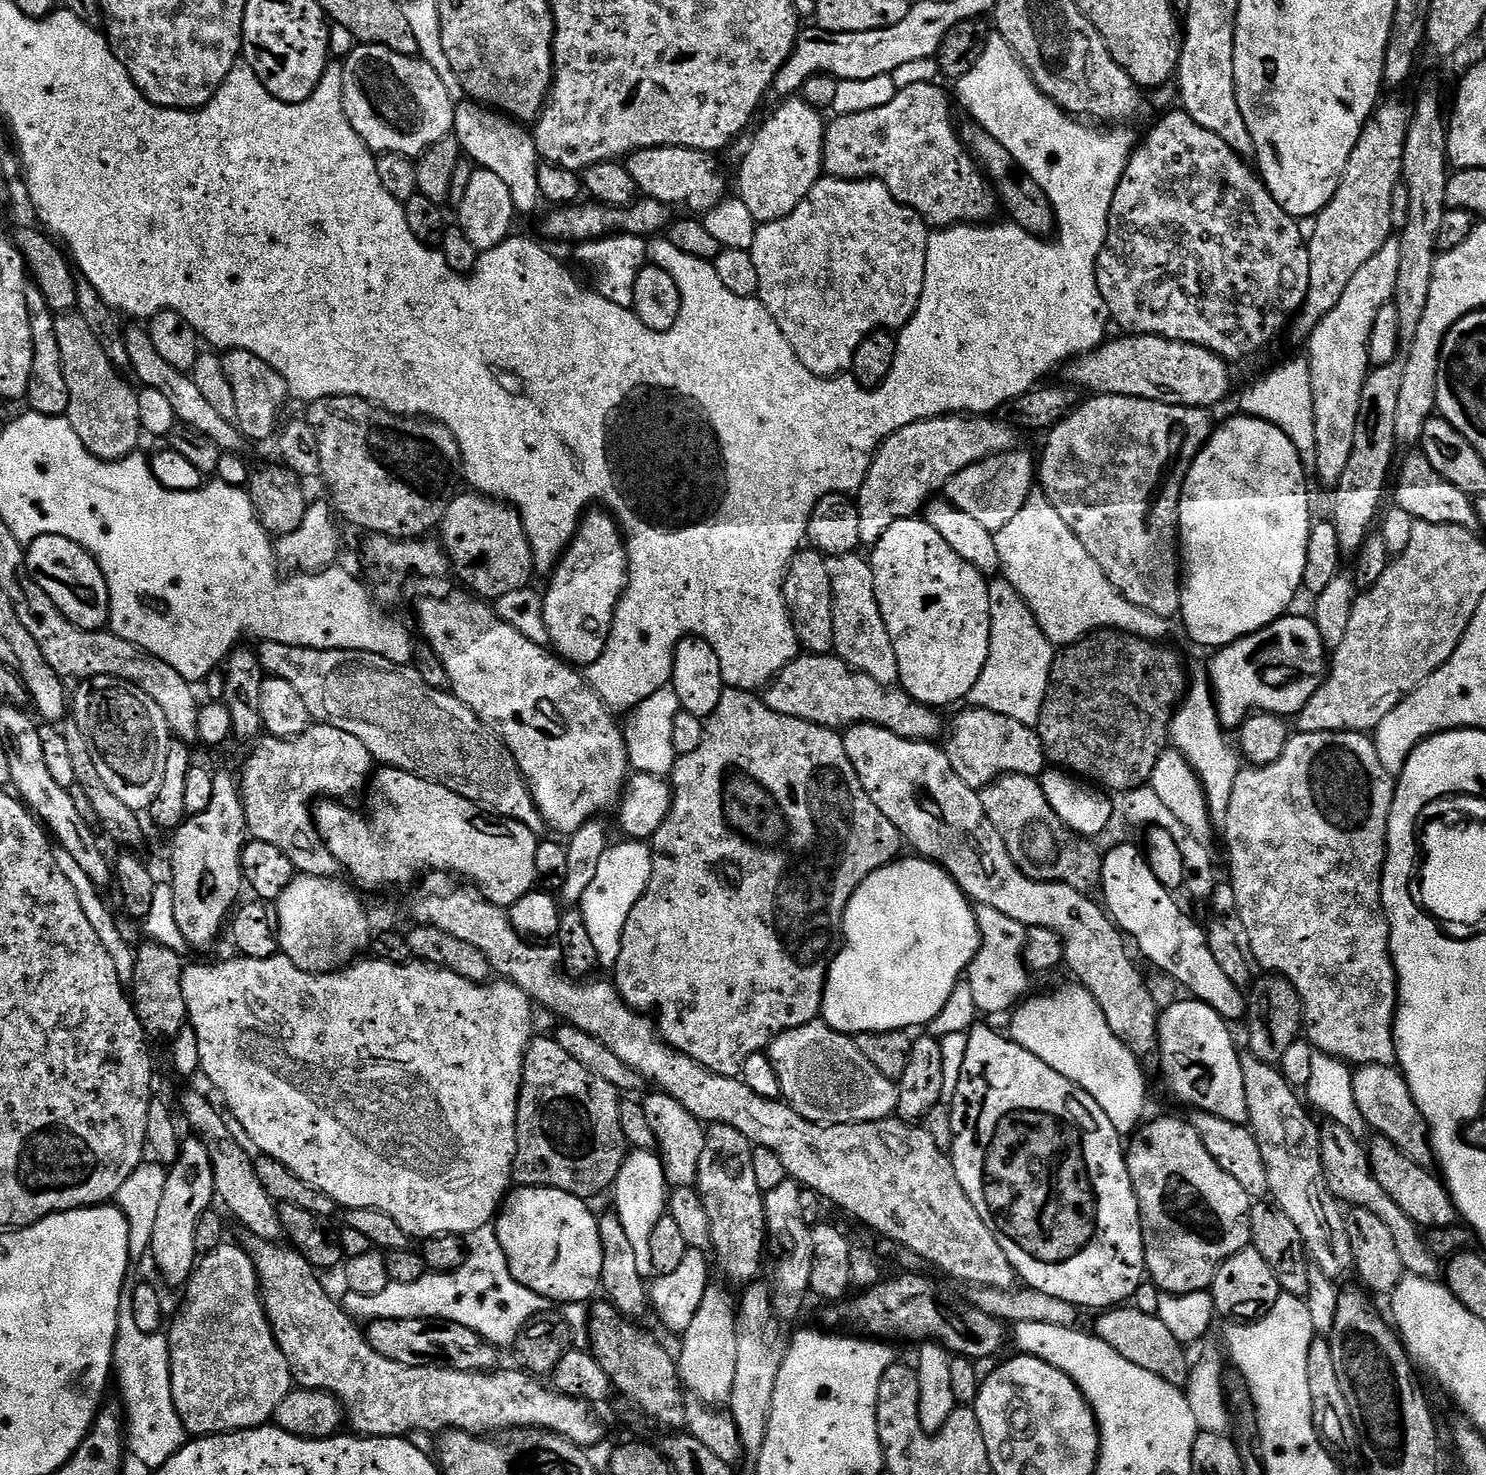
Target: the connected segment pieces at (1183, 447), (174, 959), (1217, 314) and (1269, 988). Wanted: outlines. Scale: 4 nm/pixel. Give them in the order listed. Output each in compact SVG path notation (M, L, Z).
M1092 394L1083 402L1076 405L1063 420L1049 428L1043 437L1044 449L1038 456L1038 488L1044 493L1044 497L1058 510L1062 522L1074 530L1078 542L1086 546L1090 558L1102 566L1102 574L1110 578L1112 585L1121 592L1127 600L1134 602L1134 606L1142 606L1150 614L1160 616L1171 621L1180 614L1180 577L1182 575L1182 561L1178 555L1178 537L1180 534L1180 495L1184 489L1184 479L1188 473L1188 467L1194 462L1194 458L1200 453L1204 443L1212 437L1214 421L1205 409L1187 408L1186 406L1174 406L1166 402L1154 402L1146 398L1134 398L1133 396L1102 396Z
M144 942L141 948L137 947L135 949L135 954L136 961L134 962L134 970L130 981L130 995L133 1004L136 1006L138 1018L149 1037L161 1036L165 1042L171 1041L188 1024L186 998L182 998L182 974L186 967L185 957L181 953L155 942Z
M1183 110L1177 112L1168 112L1152 129L1148 132L1148 137L1144 140L1144 145L1137 147L1132 155L1128 158L1128 165L1122 174L1122 178L1118 182L1118 188L1114 190L1114 202L1110 202L1110 222L1108 223L1108 233L1106 234L1106 242L1104 249L1100 252L1100 257L1096 263L1096 277L1098 278L1098 290L1102 294L1102 298L1108 307L1108 315L1121 329L1124 334L1131 334L1134 336L1161 336L1167 340L1177 340L1178 342L1186 342L1187 344L1197 344L1203 348L1209 348L1215 356L1221 356L1226 362L1233 362L1232 360L1248 360L1251 356L1256 356L1263 350L1267 344L1272 344L1276 340L1276 335L1283 330L1284 327L1289 327L1290 321L1299 313L1304 306L1304 299L1308 293L1310 286L1310 254L1308 253L1308 242L1303 241L1298 232L1297 217L1286 214L1286 210L1282 210L1282 206L1278 206L1278 202L1274 202L1274 198L1270 194L1270 190L1264 181L1260 179L1259 175L1250 167L1248 169L1249 161L1245 157L1236 153L1234 149L1222 142L1222 138L1218 138L1217 134L1212 134L1208 130L1204 130L1202 126L1194 122L1194 118Z
M1264 974L1247 989L1246 1025L1248 1024L1247 1051L1262 1062L1279 1065L1282 1054L1301 1035L1304 1023L1304 1003L1294 986L1282 976Z

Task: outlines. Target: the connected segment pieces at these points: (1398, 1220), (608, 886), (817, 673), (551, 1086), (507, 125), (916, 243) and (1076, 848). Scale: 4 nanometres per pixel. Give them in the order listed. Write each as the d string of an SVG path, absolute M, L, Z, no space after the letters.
M1325 1119L1323 1123L1318 1128L1320 1158L1329 1192L1340 1201L1341 1205L1365 1208L1370 1210L1370 1214L1376 1215L1390 1230L1390 1235L1394 1238L1394 1246L1398 1246L1398 1254L1402 1258L1402 1266L1407 1275L1427 1280L1433 1279L1437 1275L1435 1272L1441 1271L1441 1261L1432 1256L1430 1250L1426 1250L1421 1229L1416 1227L1416 1223L1406 1218L1398 1202L1394 1202L1394 1198L1390 1198L1390 1194L1386 1194L1386 1190L1378 1186L1378 1178L1374 1178L1372 1173L1365 1145L1338 1122Z
M625 839L623 843L613 843L606 854L602 854L594 882L590 882L578 905L580 913L586 918L590 942L594 942L601 969L615 969L618 954L622 954L622 930L626 930L626 918L630 918L630 910L634 910L638 898L642 898L652 873L651 847L638 840Z
M835 654L797 656L768 681L762 699L766 707L778 714L802 718L827 728L844 730L854 724L877 724L879 728L890 730L907 740L936 742L942 736L941 713L937 709L919 704L909 692L899 687L874 682L874 678L857 672Z
M554 1038L533 1039L524 1055L524 1077L516 1115L516 1157L512 1178L517 1185L529 1188L566 1190L566 1194L591 1201L592 1196L613 1187L624 1164L626 1143L623 1136L620 1108L622 1094L610 1082L590 1074L586 1066L574 1062Z
M467 98L459 101L454 110L454 126L452 131L460 144L460 151L473 161L476 168L490 170L510 190L510 198L514 202L517 213L521 217L528 216L542 204L538 190L538 170L542 163L536 153L536 143L521 121L486 108L475 100Z
M821 178L817 180L816 185L812 187L810 194L806 194L804 201L802 201L793 212L786 214L786 218L775 220L769 224L761 224L757 227L754 246L750 251L754 258L754 270L758 270L758 299L760 303L766 306L766 310L770 310L774 322L778 322L778 330L786 338L786 342L790 342L794 354L798 354L798 358L802 362L802 366L806 366L806 370L810 370L815 376L826 376L829 378L847 373L849 369L851 369L852 359L858 350L858 342L862 342L862 338L866 338L869 334L877 330L899 330L910 322L910 318L914 314L914 310L922 298L922 286L924 285L924 275L926 274L926 246L928 245L929 235L929 225L924 223L923 218L920 217L913 208L907 208L905 204L898 202L894 198L894 194L890 194L890 190L886 190L886 186L880 180L838 180L835 178Z
M1013 772L1001 774L991 784L979 789L979 793L982 810L986 810L998 834L1002 834L1006 850L1010 850L1010 858L1014 858L1014 866L1018 866L1022 874L1081 890L1088 890L1091 884L1099 881L1101 853L1096 853L1091 839L1070 830L1066 822L1058 818L1046 798L1043 783L1037 777Z

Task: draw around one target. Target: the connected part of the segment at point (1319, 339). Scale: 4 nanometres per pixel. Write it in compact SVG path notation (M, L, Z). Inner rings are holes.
M1393 238L1358 270L1358 274L1350 278L1350 285L1330 312L1315 328L1308 338L1309 354L1306 354L1311 368L1311 393L1314 396L1315 450L1312 459L1319 478L1328 486L1334 486L1340 480L1346 465L1350 462L1350 453L1354 444L1354 426L1357 425L1358 402L1362 402L1362 386L1370 371L1368 347L1370 346L1370 330L1374 330L1374 322L1378 318L1378 310L1382 306L1393 303L1398 286L1398 261L1400 241Z

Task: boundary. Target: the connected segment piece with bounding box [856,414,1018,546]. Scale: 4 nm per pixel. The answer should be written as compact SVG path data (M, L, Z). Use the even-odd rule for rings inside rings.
M949 414L947 416L936 416L932 420L919 420L902 430L898 430L889 436L876 450L872 457L872 465L864 479L864 485L858 493L858 534L860 543L871 546L894 526L896 520L907 520L915 517L923 509L929 499L937 494L943 493L944 487L950 482L954 474L966 470L966 466L977 464L997 452L1010 452L1017 447L1017 429L1012 425L1004 423L999 418L993 420L964 420L963 415Z

